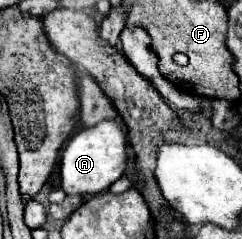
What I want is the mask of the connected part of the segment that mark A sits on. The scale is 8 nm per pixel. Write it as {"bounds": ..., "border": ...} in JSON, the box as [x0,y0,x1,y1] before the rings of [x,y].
{"bounds":[60,119,128,195],"border":[[[104,119],[94,127],[86,127],[76,133],[62,151],[60,173],[62,189],[66,195],[96,195],[106,191],[114,181],[118,181],[128,163],[128,135],[122,119]]]}

